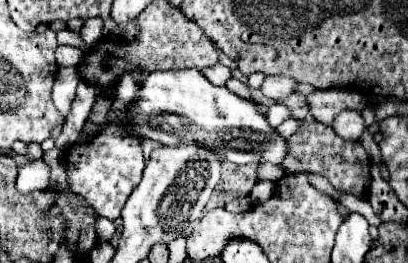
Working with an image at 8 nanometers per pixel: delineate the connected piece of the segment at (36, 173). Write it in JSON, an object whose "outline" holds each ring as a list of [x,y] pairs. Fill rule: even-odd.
{"outline":[[[32,160],[24,168],[20,168],[16,188],[22,194],[30,194],[34,190],[46,190],[50,184],[50,168],[44,160]]]}

